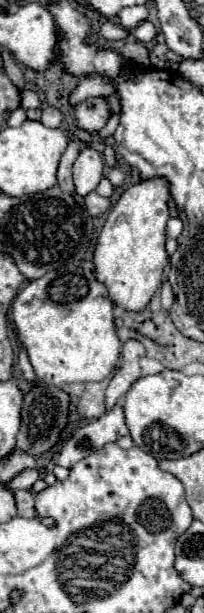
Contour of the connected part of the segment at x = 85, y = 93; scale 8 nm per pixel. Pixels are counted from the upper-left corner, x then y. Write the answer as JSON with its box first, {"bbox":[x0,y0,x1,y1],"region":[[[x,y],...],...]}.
{"bbox":[70,75,116,107],"region":[[[98,75],[94,77],[82,77],[76,85],[76,89],[70,93],[70,105],[76,107],[78,103],[90,99],[90,97],[110,97],[116,91],[114,83],[108,79],[102,79]]]}

